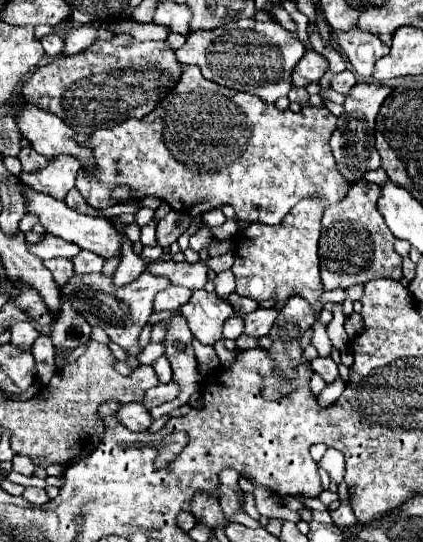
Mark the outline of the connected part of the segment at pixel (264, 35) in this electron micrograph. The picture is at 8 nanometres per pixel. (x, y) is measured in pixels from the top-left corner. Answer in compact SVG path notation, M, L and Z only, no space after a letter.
M255 19L233 21L219 25L219 29L213 31L189 33L185 45L175 51L181 63L199 65L205 79L235 91L257 95L267 103L275 103L279 97L289 93L293 87L289 77L303 53L303 43L291 31L277 23L259 23Z

